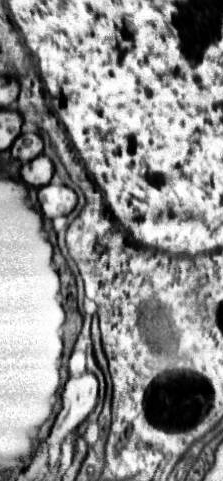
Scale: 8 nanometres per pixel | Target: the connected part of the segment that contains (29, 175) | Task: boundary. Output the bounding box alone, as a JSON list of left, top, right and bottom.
[19,154,53,188]

